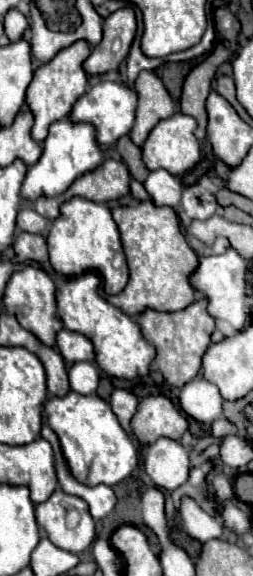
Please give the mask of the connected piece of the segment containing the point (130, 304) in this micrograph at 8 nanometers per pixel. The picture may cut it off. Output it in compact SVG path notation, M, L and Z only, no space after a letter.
M151 200L139 202L139 206L123 206L113 210L113 218L119 226L121 244L129 264L129 282L123 292L111 296L109 302L129 316L137 316L143 310L175 312L187 308L195 298L195 290L189 284L189 274L197 266L197 256L185 242L173 208L159 208Z

